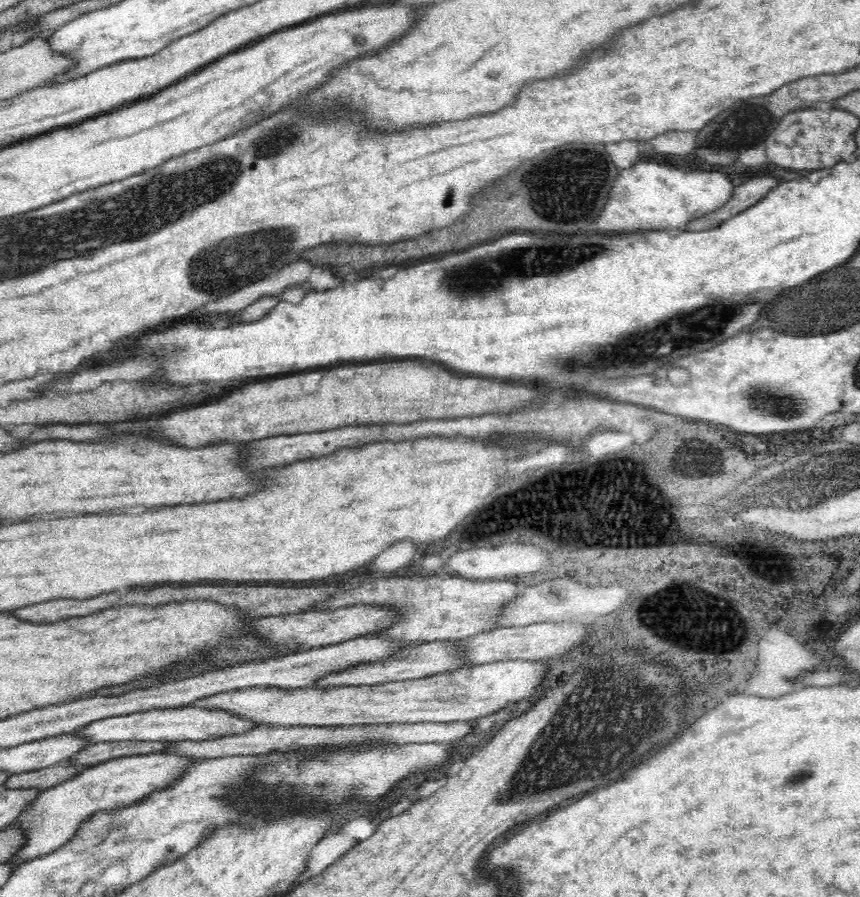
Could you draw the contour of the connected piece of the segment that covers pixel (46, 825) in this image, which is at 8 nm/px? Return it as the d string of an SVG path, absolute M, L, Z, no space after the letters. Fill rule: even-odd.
M150 753L138 754L138 756L124 756L124 758L112 758L100 764L88 765L71 780L44 788L34 802L28 802L20 816L12 822L12 826L22 829L26 833L26 844L8 858L8 863L25 863L26 861L44 856L48 852L58 850L66 842L74 838L80 824L88 818L92 818L98 810L118 810L128 808L156 790L166 790L179 782L184 772L196 762L198 757L178 755L178 753Z

